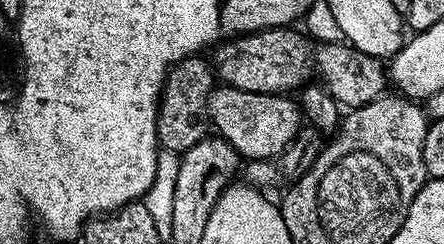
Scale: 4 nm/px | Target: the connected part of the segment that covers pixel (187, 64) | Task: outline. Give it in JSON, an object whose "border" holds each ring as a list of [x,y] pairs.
{"border":[[[200,55],[183,57],[168,70],[160,91],[160,106],[156,109],[156,140],[160,149],[182,154],[209,136],[208,100],[218,78],[213,66],[202,58]]]}

